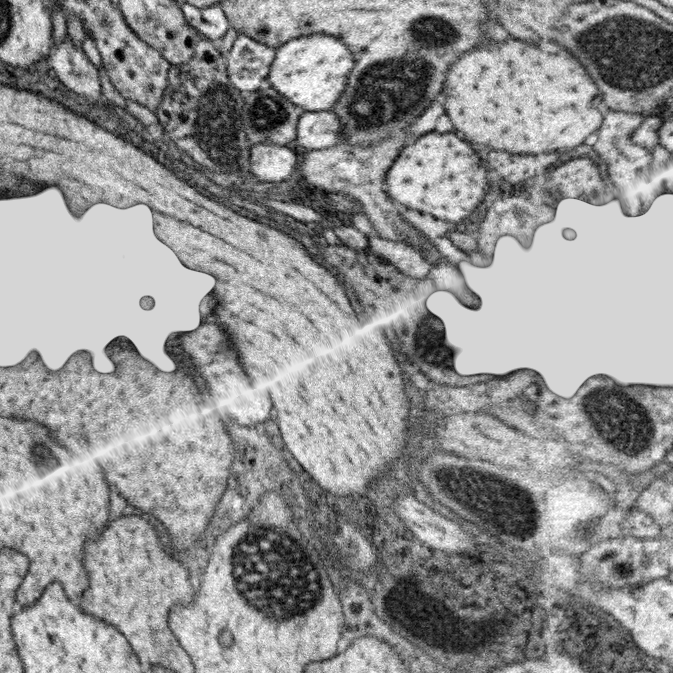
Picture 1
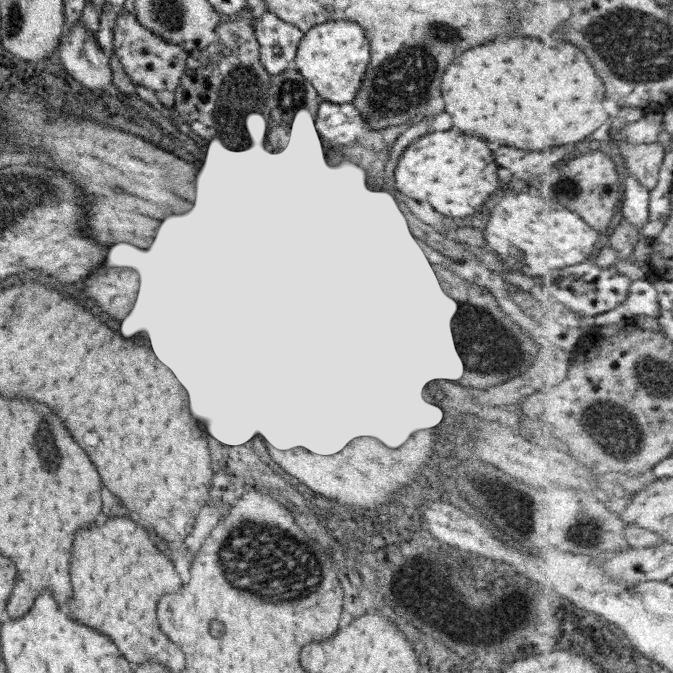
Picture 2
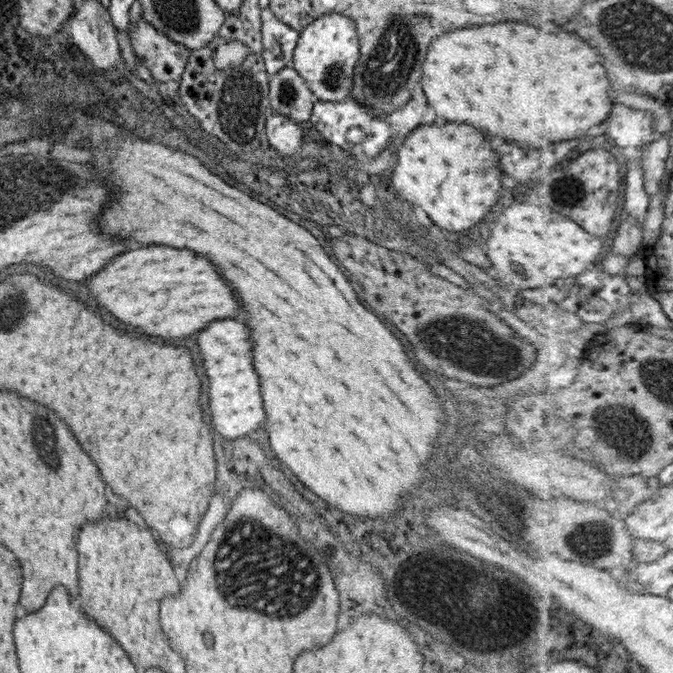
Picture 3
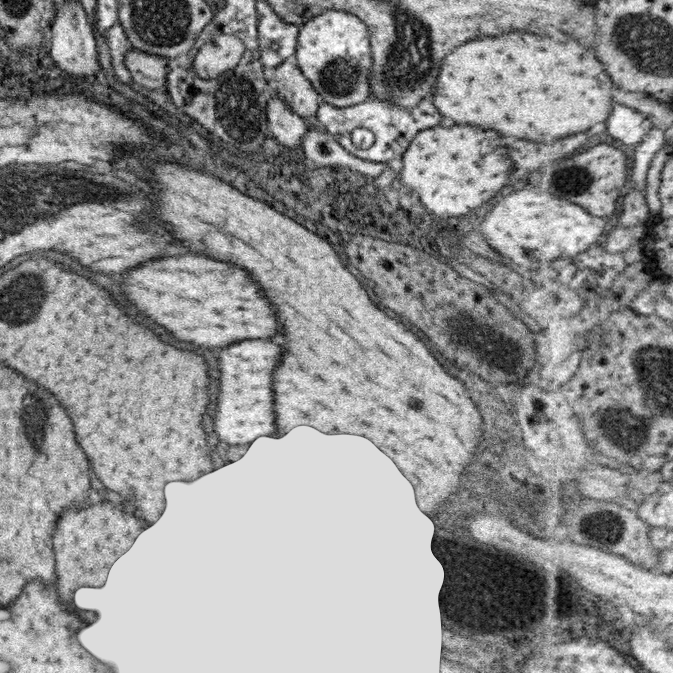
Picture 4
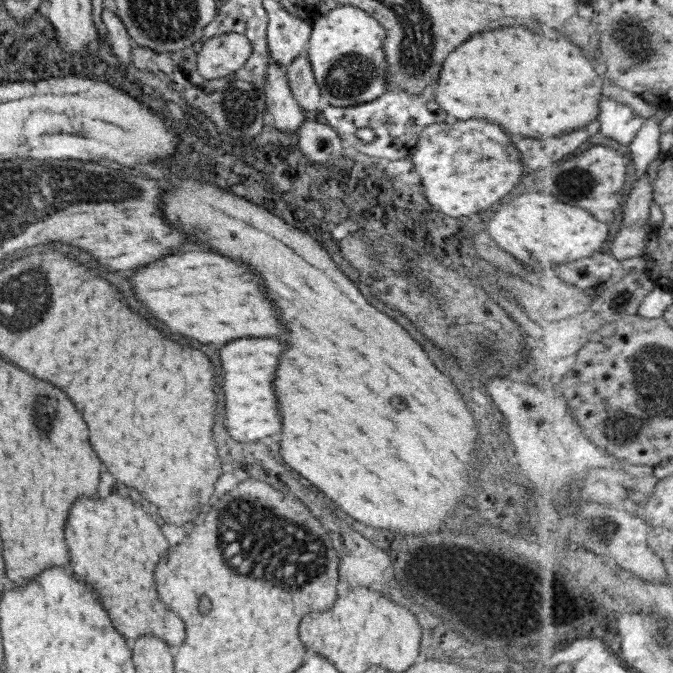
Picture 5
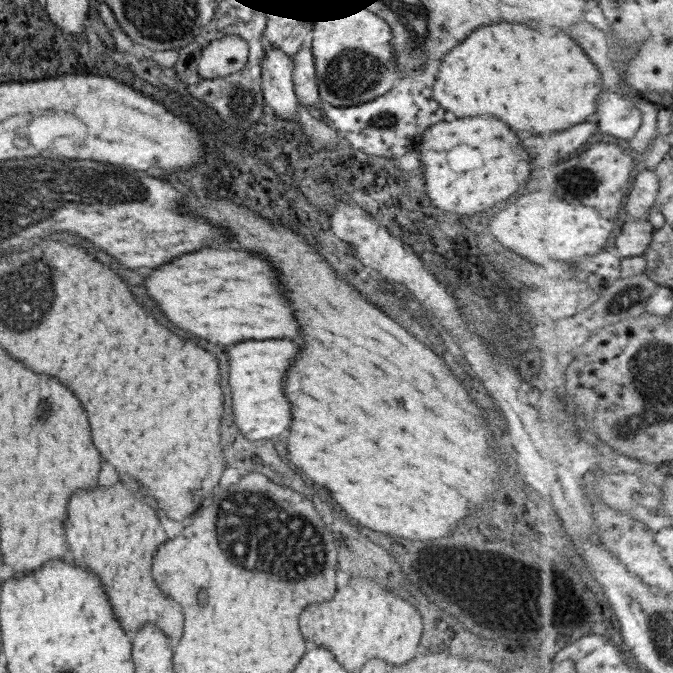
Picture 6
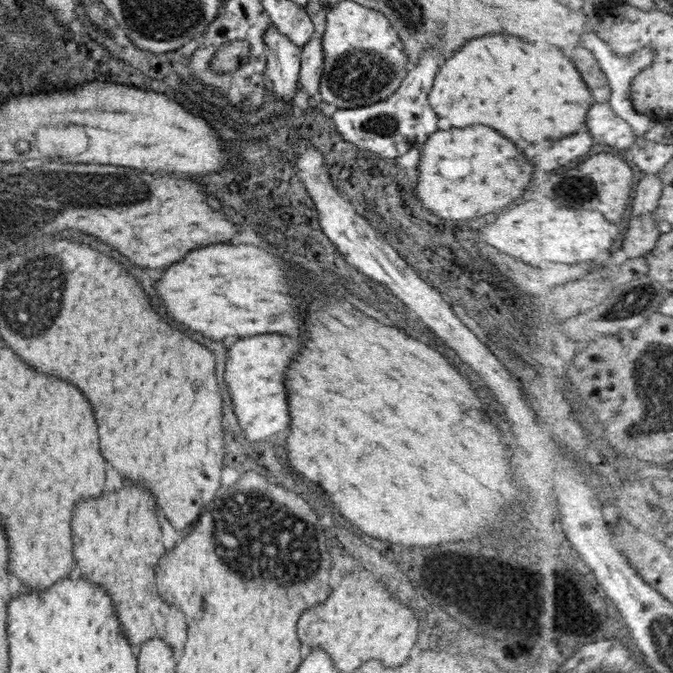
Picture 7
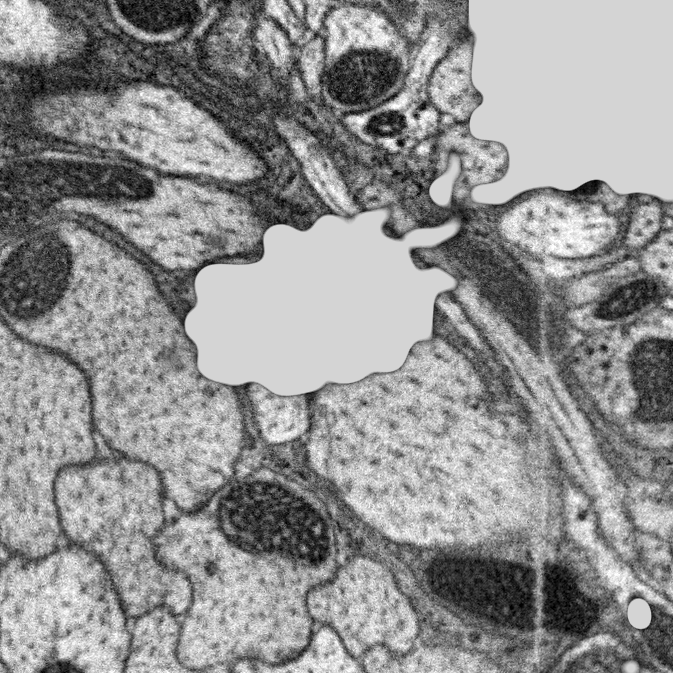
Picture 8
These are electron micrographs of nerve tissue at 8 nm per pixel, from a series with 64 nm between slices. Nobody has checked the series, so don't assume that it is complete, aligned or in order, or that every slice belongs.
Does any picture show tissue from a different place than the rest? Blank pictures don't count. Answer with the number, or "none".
none

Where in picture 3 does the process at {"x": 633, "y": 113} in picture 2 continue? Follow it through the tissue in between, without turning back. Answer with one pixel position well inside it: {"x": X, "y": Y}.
{"x": 657, "y": 155}

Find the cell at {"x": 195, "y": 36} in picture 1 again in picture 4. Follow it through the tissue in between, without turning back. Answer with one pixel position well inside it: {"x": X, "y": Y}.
{"x": 160, "y": 12}

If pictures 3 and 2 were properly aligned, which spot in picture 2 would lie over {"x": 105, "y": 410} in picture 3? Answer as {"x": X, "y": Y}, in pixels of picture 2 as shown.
{"x": 107, "y": 406}

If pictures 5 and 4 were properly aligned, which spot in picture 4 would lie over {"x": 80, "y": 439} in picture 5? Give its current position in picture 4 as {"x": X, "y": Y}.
{"x": 70, "y": 436}

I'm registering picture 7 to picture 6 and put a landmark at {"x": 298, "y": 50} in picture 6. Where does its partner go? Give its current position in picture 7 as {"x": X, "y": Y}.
{"x": 305, "y": 50}

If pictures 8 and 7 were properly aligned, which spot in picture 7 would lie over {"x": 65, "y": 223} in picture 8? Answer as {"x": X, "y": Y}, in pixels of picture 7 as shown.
{"x": 65, "y": 233}

